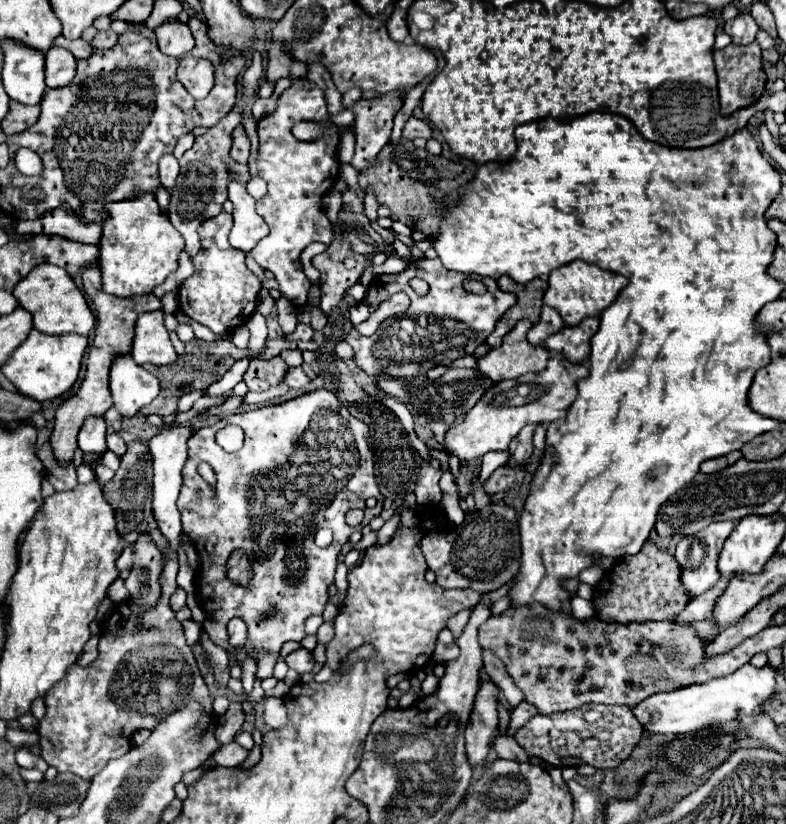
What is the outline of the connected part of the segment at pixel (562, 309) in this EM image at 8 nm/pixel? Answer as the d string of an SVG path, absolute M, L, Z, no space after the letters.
M574 260L562 268L556 268L548 278L548 290L544 292L544 304L558 310L566 326L578 326L584 318L600 316L604 308L608 308L620 294L620 290L628 284L628 280L620 274L612 274L598 266L592 266L582 260Z

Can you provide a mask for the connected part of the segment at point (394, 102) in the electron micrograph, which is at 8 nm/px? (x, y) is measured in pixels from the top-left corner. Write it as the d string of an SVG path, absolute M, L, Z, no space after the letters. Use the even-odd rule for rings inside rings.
M392 92L390 96L378 96L374 100L358 100L354 104L354 134L356 134L356 154L352 166L358 172L368 170L380 150L388 144L392 132L392 120L402 106L402 96Z

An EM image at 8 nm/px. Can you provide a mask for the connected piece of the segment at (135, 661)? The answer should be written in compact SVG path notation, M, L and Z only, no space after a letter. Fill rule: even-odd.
M164 556L162 574L160 574L160 598L154 606L142 606L138 602L122 602L114 608L110 618L104 624L100 634L100 654L96 662L82 668L74 664L64 682L56 684L46 696L46 716L40 720L38 734L40 734L40 748L42 758L48 766L54 766L58 772L72 772L84 780L92 780L100 768L110 758L124 756L132 748L132 734L138 730L154 730L168 714L174 710L186 708L190 702L198 702L204 714L212 712L212 698L208 694L206 682L200 676L198 664L194 660L192 648L186 644L182 624L174 618L168 602L172 592L178 588L176 574L178 574L178 560Z

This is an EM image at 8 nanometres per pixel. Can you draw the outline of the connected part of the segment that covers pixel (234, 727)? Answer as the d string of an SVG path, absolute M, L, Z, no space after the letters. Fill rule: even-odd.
M232 704L228 708L228 712L220 718L220 724L216 728L216 740L220 746L226 746L234 740L234 736L240 732L242 728L242 722L244 722L244 712L242 712L242 706L240 704Z

